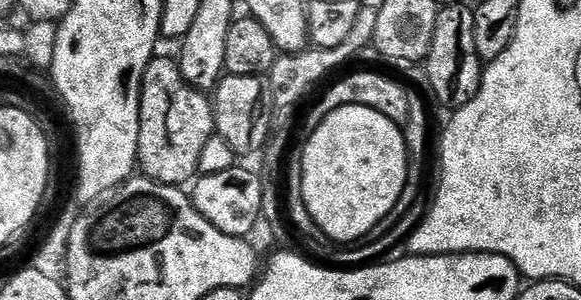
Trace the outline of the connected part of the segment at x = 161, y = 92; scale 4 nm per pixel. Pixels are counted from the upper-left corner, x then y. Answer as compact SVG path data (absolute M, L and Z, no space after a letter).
M152 58L143 75L143 90L139 94L139 159L142 175L162 184L186 185L199 176L201 150L215 131L215 109L212 101L192 84L183 81L183 75L174 59Z

